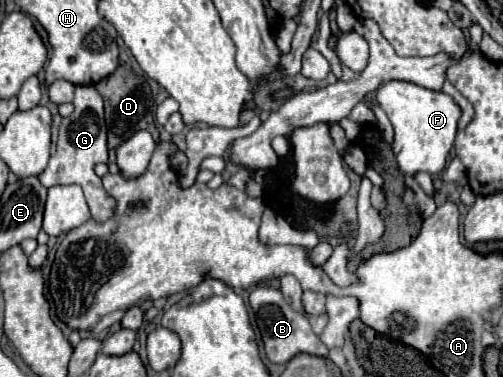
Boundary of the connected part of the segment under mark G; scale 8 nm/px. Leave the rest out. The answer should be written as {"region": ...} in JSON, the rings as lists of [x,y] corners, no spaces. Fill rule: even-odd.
{"region":[[[76,85],[74,95],[74,113],[64,117],[58,133],[56,155],[50,157],[48,167],[38,175],[44,187],[52,185],[70,185],[76,183],[84,189],[84,197],[90,207],[90,215],[96,221],[106,221],[114,211],[114,199],[110,199],[100,183],[100,177],[94,173],[96,163],[106,163],[108,145],[106,145],[106,121],[104,121],[104,101],[94,85]]]}

